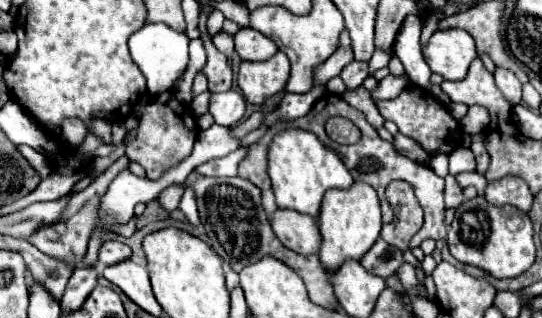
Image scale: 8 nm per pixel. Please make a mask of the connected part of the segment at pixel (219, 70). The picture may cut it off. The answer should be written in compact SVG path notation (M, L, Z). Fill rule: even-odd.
M200 23L200 31L202 31L202 41L208 53L208 63L202 69L204 75L208 77L208 89L210 91L228 91L232 85L232 69L226 63L226 57L214 47L212 39L208 39L204 23Z

